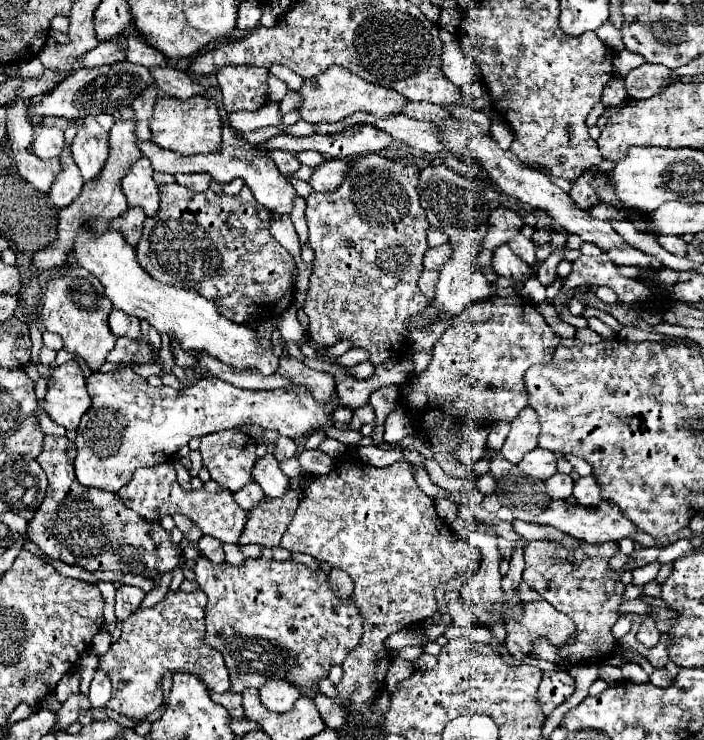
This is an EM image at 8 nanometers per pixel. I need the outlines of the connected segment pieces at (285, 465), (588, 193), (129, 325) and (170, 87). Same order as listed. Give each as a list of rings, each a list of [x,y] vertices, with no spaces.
[[[289,458],[289,460],[281,462],[281,470],[283,470],[289,478],[297,478],[297,476],[303,474],[303,468],[301,468],[301,464],[297,462],[297,458]]]
[[[595,166],[583,170],[583,174],[573,182],[573,188],[569,192],[569,196],[577,202],[579,208],[585,210],[585,206],[593,206],[593,202],[599,202],[599,196],[595,192],[595,188],[591,186],[591,182],[597,178],[597,174],[601,174]]]
[[[113,308],[111,314],[109,314],[109,326],[113,330],[115,336],[127,336],[131,340],[137,340],[137,334],[139,334],[139,320]]]
[[[155,66],[149,72],[155,80],[155,86],[161,88],[167,96],[187,100],[187,98],[203,92],[203,88],[199,84],[193,84],[189,80],[189,76],[181,70],[175,70],[175,68],[169,68],[169,66]]]

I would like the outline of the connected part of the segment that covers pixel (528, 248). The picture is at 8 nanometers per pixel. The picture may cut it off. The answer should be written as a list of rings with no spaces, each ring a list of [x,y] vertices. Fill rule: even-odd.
[[[517,234],[517,238],[513,238],[513,242],[509,242],[509,248],[525,262],[529,262],[531,266],[537,264],[537,258],[535,258],[535,244],[525,238],[523,234]]]

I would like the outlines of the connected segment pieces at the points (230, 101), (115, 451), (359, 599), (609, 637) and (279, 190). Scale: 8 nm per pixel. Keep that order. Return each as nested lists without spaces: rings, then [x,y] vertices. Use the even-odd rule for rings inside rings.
[[[225,66],[217,72],[227,112],[257,110],[267,102],[267,68]]]
[[[129,366],[109,374],[93,372],[87,378],[87,390],[93,398],[93,406],[85,412],[85,418],[81,418],[81,426],[77,430],[75,476],[83,486],[101,488],[107,492],[117,492],[121,486],[125,486],[137,468],[157,466],[161,462],[167,462],[193,436],[207,436],[219,430],[237,428],[241,424],[257,424],[267,430],[275,430],[281,436],[299,438],[325,426],[331,412],[339,406],[339,398],[333,398],[329,406],[317,406],[317,402],[313,402],[313,396],[309,394],[309,390],[305,390],[305,386],[301,386],[301,398],[297,398],[293,390],[243,390],[231,386],[229,382],[221,382],[219,378],[213,376],[197,380],[195,384],[181,390],[175,390],[171,386],[155,388],[147,384],[147,378],[133,372]]]
[[[351,458],[339,460],[325,476],[313,476],[303,488],[303,498],[295,518],[283,534],[281,546],[289,552],[305,552],[315,560],[323,560],[333,568],[345,570],[355,584],[357,596],[351,598],[357,602],[365,618],[363,636],[357,650],[351,650],[343,660],[343,680],[335,686],[337,696],[333,698],[343,708],[345,718],[351,714],[369,714],[379,690],[383,690],[391,666],[391,654],[385,648],[387,638],[411,624],[431,618],[437,610],[433,598],[435,586],[451,580],[453,576],[463,576],[479,562],[481,556],[479,548],[457,540],[449,526],[437,516],[433,500],[417,486],[415,468],[411,464],[395,462],[385,468],[375,468]]]
[[[535,540],[535,542],[529,542],[527,548],[525,548],[525,570],[523,570],[523,580],[535,590],[539,592],[543,598],[547,598],[559,612],[567,614],[577,630],[575,634],[567,640],[567,644],[563,646],[553,646],[547,638],[537,638],[531,646],[531,658],[535,660],[545,660],[545,662],[551,662],[555,666],[563,666],[565,670],[569,668],[575,668],[575,666],[585,666],[585,664],[597,664],[597,662],[605,662],[607,656],[611,658],[615,654],[615,648],[619,648],[619,642],[617,638],[613,636],[611,628],[613,624],[619,620],[621,612],[619,612],[619,606],[623,604],[625,600],[625,584],[619,580],[619,574],[611,570],[609,566],[609,558],[617,552],[617,542],[605,542],[605,544],[587,544],[587,542],[579,542],[575,548],[567,548],[563,546],[561,542],[555,542],[555,540]],[[557,548],[565,548],[567,552],[573,554],[573,560],[569,558],[557,558],[555,556],[555,550]]]
[[[225,126],[225,150],[221,154],[201,154],[201,156],[189,156],[189,158],[185,158],[185,156],[173,154],[169,150],[163,150],[163,148],[159,148],[153,142],[139,142],[139,150],[141,150],[141,154],[145,158],[151,160],[151,164],[153,164],[153,168],[157,172],[169,172],[169,174],[207,172],[219,184],[231,182],[235,178],[241,178],[251,188],[251,192],[253,192],[253,196],[255,196],[255,200],[259,204],[263,204],[271,212],[291,212],[293,198],[295,198],[295,188],[287,182],[285,176],[281,176],[281,172],[273,164],[269,152],[257,150],[255,144],[245,142],[245,138],[237,136],[235,130],[231,130],[231,128],[233,126]]]

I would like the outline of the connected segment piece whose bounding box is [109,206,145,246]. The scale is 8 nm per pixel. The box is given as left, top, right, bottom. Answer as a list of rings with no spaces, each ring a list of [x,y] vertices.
[[[133,206],[133,208],[127,208],[127,212],[121,214],[119,218],[113,218],[109,226],[113,230],[119,230],[123,234],[123,238],[131,246],[135,246],[139,242],[139,238],[141,238],[143,220],[145,220],[145,212],[141,208],[137,208],[137,206]]]

